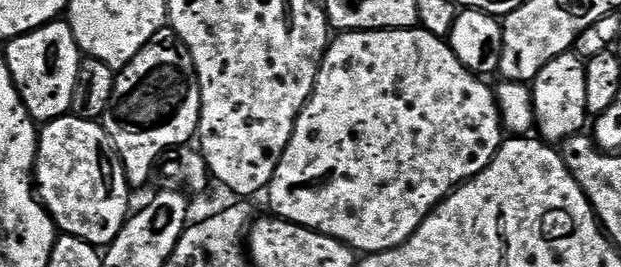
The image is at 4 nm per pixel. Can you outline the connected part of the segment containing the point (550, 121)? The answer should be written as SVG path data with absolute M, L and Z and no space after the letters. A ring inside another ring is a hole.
M575 51L558 54L531 81L532 115L534 128L539 139L553 145L559 145L571 136L581 135L590 120L586 106L586 70L585 61L576 55ZM584 123L585 128L584 128ZM540 131L540 132L539 132Z

